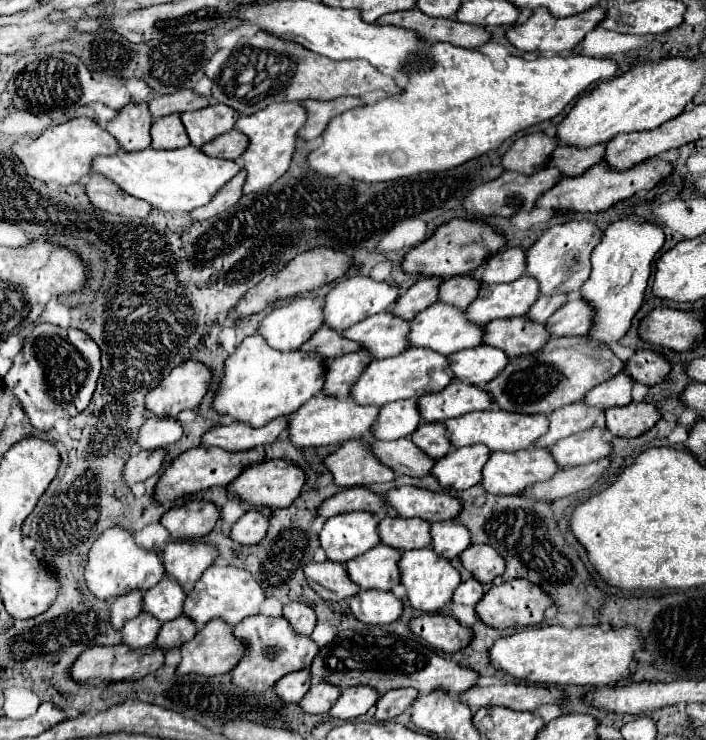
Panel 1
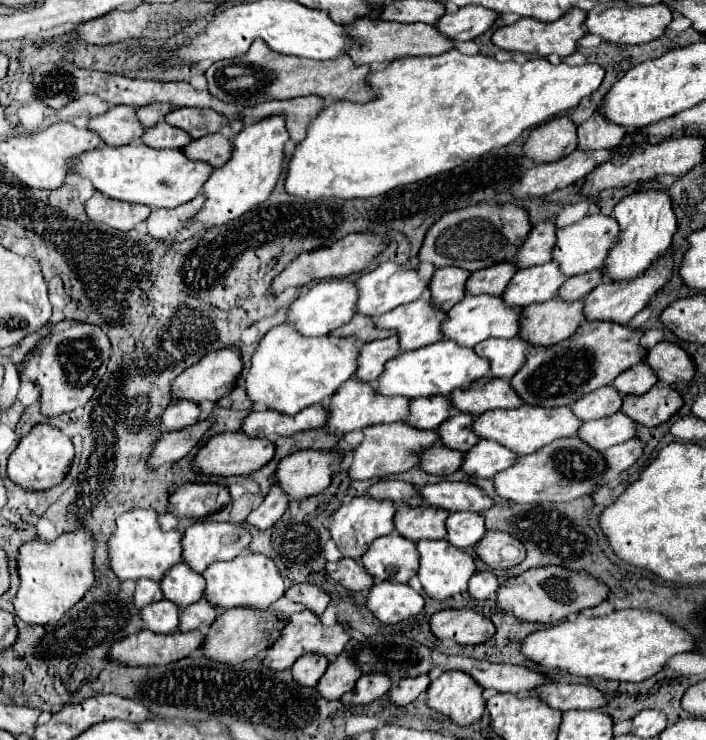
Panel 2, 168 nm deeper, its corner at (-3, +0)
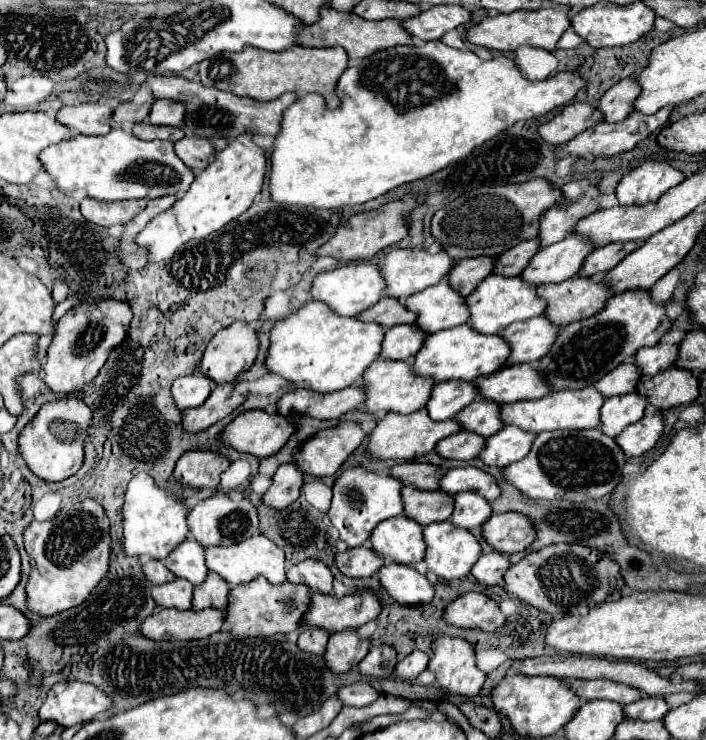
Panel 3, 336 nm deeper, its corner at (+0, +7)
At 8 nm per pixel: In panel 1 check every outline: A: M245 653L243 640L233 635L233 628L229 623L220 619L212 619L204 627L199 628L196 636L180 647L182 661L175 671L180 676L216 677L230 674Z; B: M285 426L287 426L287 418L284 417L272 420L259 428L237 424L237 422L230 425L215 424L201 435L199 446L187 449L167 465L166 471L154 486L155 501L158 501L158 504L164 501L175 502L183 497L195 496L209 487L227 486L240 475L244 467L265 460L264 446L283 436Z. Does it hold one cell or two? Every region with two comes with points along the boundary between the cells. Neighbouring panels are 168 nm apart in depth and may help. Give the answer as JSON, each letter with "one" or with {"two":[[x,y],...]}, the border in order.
{"A":"one","B":{"two":[[199,446],[231,451],[263,446]]}}

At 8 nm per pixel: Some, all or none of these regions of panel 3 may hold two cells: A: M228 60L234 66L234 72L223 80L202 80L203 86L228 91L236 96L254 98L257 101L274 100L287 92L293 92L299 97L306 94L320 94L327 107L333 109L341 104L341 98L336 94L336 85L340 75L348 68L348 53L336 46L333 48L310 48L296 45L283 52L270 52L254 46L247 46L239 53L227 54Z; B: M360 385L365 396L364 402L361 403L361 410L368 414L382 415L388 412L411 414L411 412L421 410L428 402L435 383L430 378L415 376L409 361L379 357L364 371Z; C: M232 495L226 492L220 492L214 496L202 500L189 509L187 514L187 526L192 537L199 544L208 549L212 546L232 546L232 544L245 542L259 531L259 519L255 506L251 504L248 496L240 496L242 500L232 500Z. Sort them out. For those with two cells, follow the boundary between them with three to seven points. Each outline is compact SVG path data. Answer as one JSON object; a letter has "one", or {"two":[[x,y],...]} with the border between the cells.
{"A":"one","B":"one","C":"one"}

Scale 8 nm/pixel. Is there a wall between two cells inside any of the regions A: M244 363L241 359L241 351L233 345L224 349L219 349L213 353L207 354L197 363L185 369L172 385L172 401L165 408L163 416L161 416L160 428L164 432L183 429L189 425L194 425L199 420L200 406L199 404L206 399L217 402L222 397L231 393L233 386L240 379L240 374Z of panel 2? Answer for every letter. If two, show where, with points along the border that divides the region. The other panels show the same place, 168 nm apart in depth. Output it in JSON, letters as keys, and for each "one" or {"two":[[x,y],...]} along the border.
{"A":{"two":[[172,399],[187,398],[194,400],[198,404]]}}

